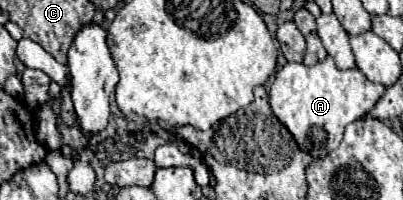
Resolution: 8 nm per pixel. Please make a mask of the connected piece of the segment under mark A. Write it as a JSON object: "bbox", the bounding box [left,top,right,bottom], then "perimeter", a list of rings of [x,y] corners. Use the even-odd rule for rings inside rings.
{"bbox":[269,57,385,157],"perimeter":[[[327,57],[313,67],[287,63],[281,71],[277,71],[269,91],[269,105],[303,151],[313,157],[325,157],[341,143],[345,127],[365,117],[383,93],[385,87],[381,83],[371,83],[357,67],[343,71],[331,57]]]}

